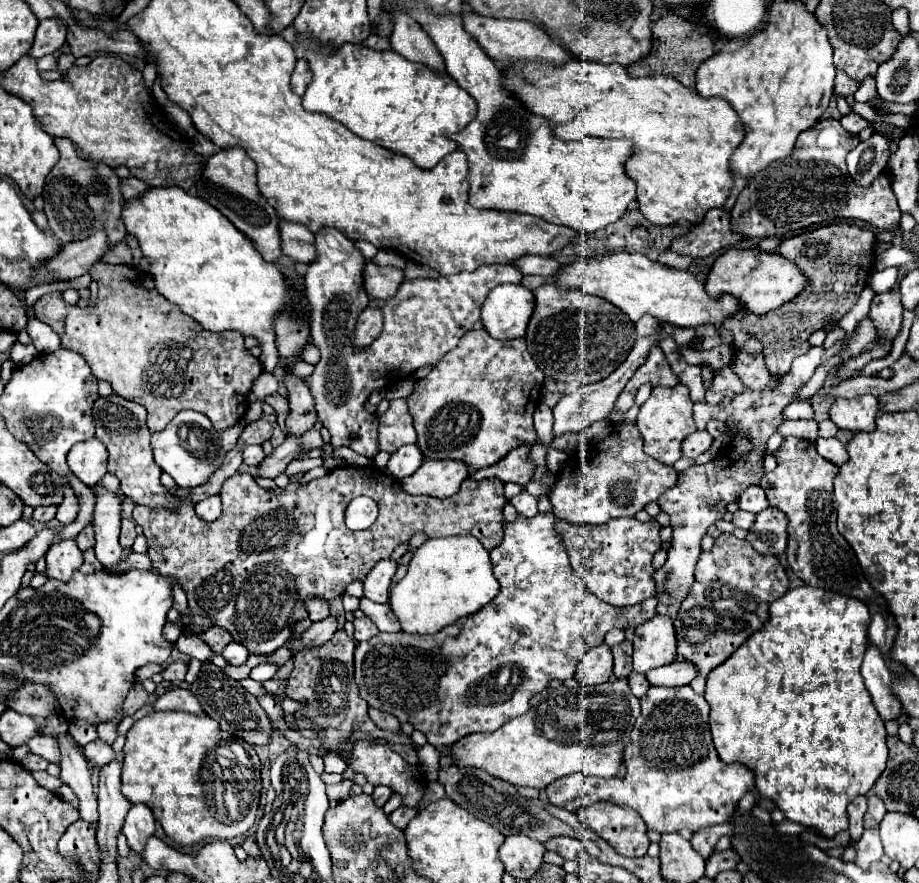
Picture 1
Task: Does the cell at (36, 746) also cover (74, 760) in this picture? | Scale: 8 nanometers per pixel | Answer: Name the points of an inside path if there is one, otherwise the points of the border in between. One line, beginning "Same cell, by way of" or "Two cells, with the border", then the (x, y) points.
Two cells, with the border (55, 737), (56, 741), (59, 742), (60, 748), (59, 764)

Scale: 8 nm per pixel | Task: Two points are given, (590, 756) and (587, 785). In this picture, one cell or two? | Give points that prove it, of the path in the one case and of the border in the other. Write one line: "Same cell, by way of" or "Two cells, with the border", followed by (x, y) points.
Two cells, with the border (543, 792), (556, 779), (569, 777), (575, 773), (600, 778), (616, 776)

